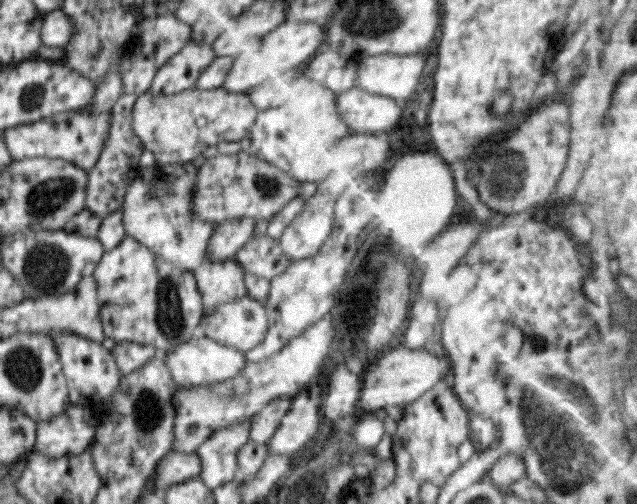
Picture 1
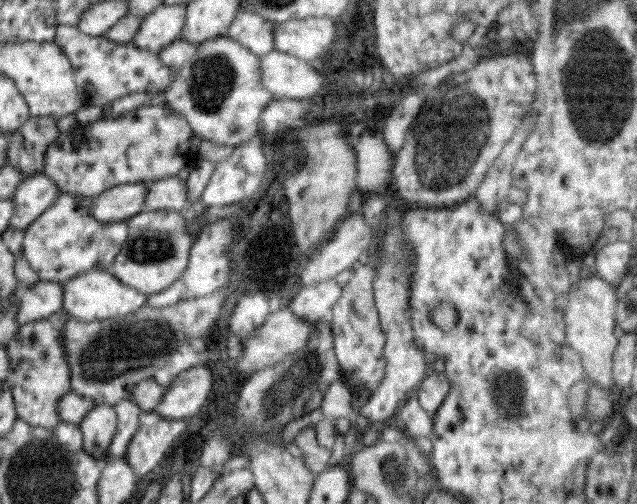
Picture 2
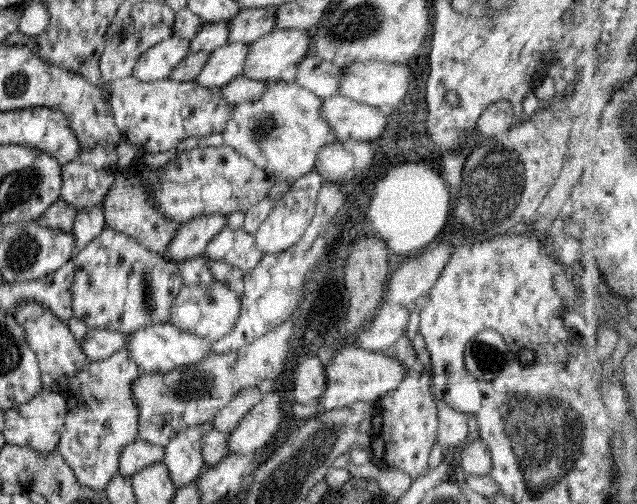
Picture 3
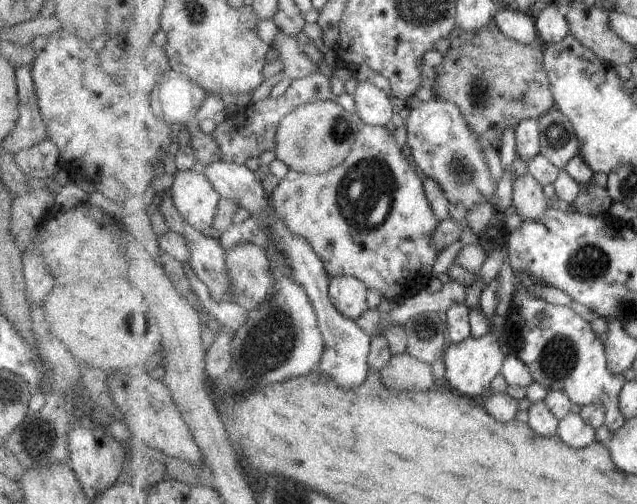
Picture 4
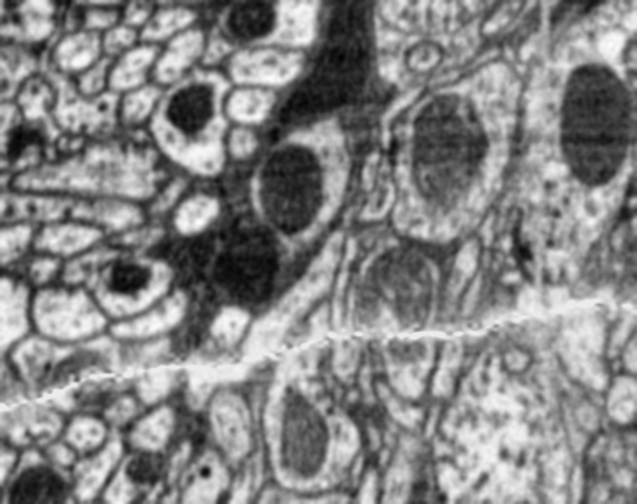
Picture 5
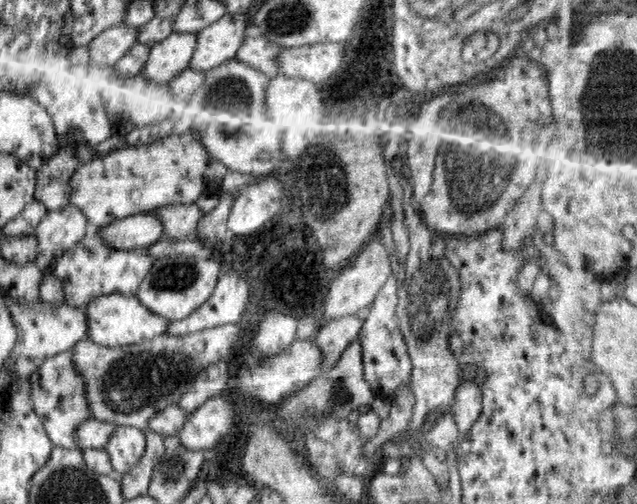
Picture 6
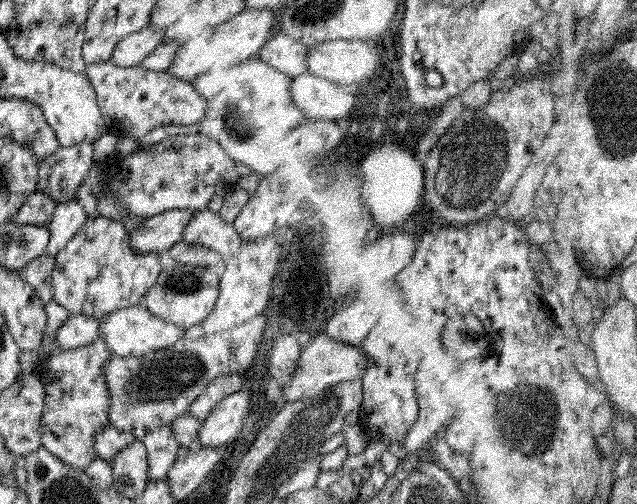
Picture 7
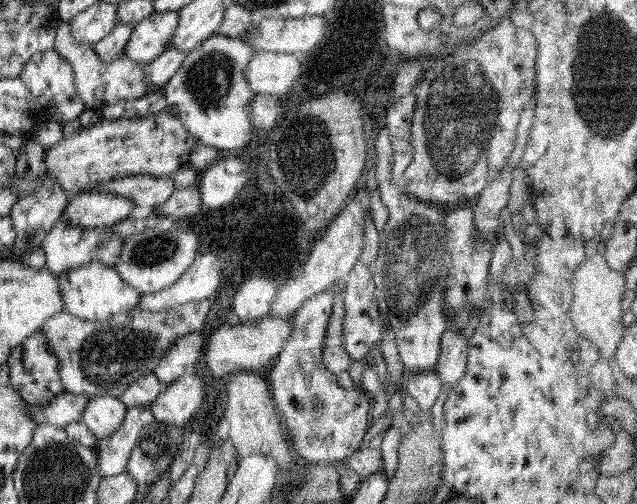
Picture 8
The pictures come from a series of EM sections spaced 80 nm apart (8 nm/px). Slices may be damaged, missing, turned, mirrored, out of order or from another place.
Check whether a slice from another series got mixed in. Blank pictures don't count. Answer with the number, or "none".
4

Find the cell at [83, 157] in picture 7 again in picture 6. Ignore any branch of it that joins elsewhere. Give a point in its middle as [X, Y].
[53, 187]

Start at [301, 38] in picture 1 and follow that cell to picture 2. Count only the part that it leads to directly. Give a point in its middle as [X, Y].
[209, 18]

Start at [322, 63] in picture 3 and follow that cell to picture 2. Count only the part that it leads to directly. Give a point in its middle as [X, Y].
[257, 34]

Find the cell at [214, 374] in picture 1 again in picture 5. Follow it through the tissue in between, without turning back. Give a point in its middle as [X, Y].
[65, 314]

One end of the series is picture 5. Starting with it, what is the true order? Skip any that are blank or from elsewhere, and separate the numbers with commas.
5, 8, 6, 2, 7, 3, 1

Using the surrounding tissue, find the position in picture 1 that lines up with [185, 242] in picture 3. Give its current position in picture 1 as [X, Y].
[206, 250]

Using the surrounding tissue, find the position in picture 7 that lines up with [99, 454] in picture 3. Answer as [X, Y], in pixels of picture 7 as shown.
[82, 442]

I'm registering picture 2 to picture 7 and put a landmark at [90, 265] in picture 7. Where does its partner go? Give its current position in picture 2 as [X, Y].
[62, 234]

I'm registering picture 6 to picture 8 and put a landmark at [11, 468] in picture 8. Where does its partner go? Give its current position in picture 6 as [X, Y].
[26, 491]

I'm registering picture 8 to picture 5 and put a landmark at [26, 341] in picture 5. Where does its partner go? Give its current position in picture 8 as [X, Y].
[48, 318]

